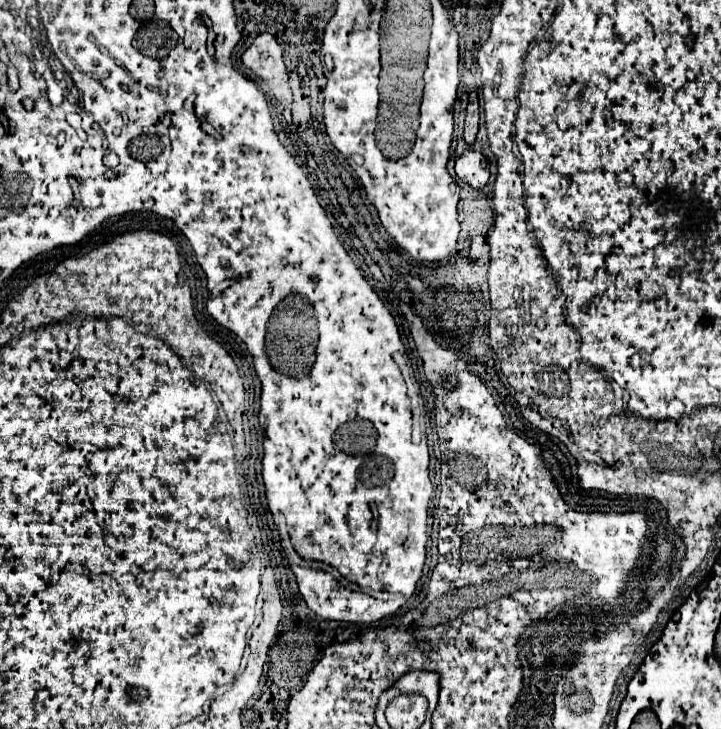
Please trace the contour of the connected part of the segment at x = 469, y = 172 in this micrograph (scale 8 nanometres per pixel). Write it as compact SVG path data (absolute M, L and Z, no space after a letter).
M466 150L458 160L456 160L456 176L466 182L472 188L484 188L488 182L488 166L484 162L484 156L476 150Z

